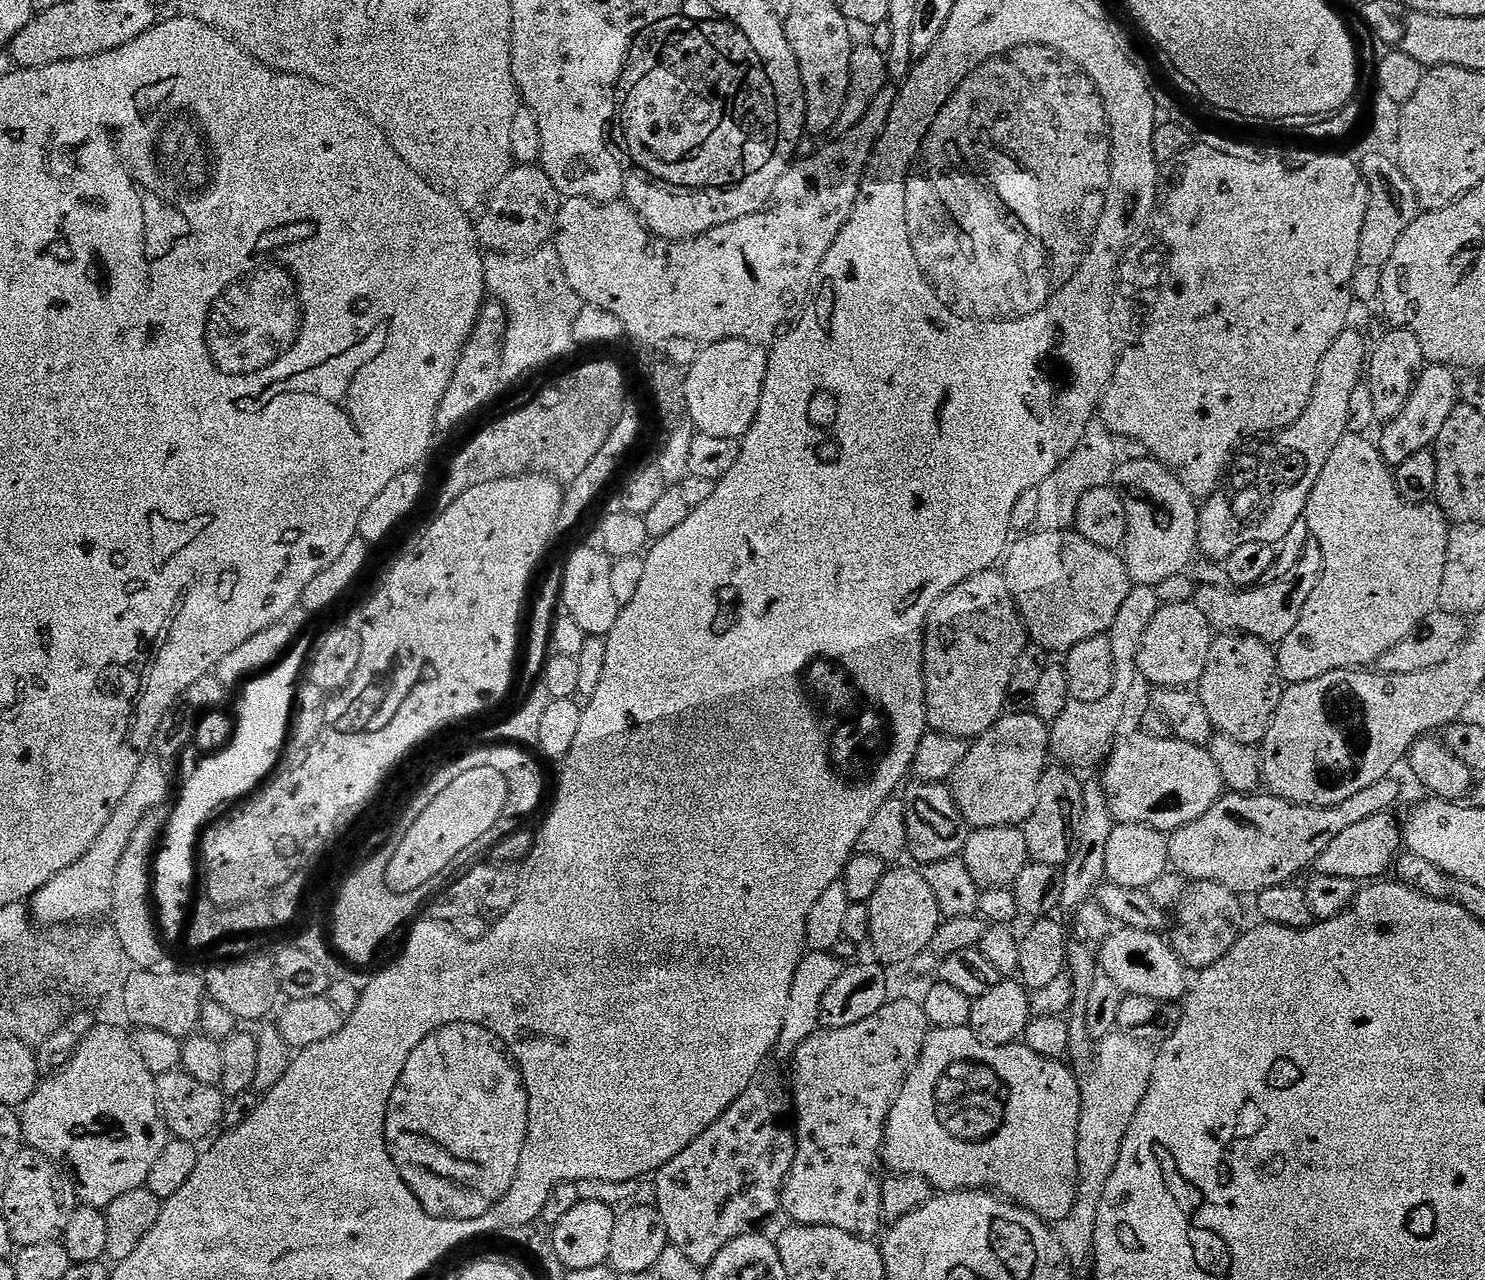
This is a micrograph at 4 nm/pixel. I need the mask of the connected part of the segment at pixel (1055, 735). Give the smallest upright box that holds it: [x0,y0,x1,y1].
[1048,585,1160,772]

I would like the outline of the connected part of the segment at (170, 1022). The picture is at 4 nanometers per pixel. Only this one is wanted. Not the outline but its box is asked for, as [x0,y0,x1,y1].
[124,970,206,1038]

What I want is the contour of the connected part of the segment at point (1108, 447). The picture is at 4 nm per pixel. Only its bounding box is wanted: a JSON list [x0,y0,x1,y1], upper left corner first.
[1036,418,1117,532]

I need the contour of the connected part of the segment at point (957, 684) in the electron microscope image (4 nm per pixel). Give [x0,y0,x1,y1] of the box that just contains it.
[924,571,1025,742]

